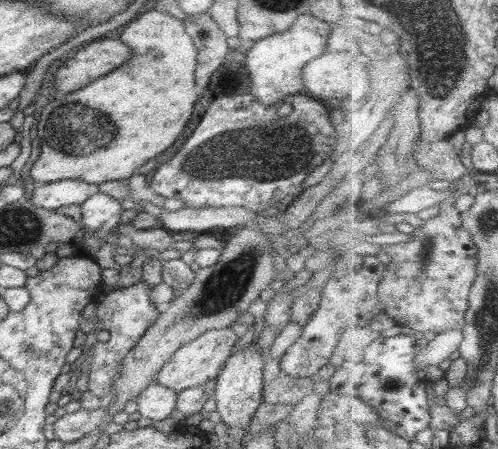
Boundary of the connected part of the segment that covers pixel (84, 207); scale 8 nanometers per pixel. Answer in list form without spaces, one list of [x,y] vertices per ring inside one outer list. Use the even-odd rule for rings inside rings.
[[[102,192],[90,196],[81,205],[81,224],[90,231],[106,233],[114,230],[121,224],[120,215],[124,211],[120,203]]]

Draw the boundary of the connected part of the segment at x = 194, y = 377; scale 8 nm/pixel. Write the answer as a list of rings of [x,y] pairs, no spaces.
[[[231,327],[204,332],[192,342],[182,345],[172,354],[172,358],[164,363],[164,366],[158,372],[158,384],[180,392],[186,390],[186,388],[204,385],[209,380],[215,380],[220,374],[220,366],[226,363],[226,360],[230,358],[230,354],[233,354],[232,349],[239,339]]]

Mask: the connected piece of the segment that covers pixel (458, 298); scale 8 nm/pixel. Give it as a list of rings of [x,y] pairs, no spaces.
[[[452,203],[446,204],[445,206],[442,206],[442,212],[440,212],[440,214],[427,220],[426,224],[421,228],[418,228],[413,235],[414,240],[411,242],[384,247],[384,250],[387,252],[387,256],[391,258],[391,261],[388,263],[389,270],[388,274],[386,274],[387,277],[384,278],[382,284],[380,284],[380,297],[382,297],[384,305],[386,305],[385,312],[391,318],[394,318],[400,324],[400,327],[410,327],[411,329],[416,330],[416,332],[435,332],[437,335],[440,335],[449,332],[450,330],[464,331],[467,326],[467,314],[468,312],[471,312],[472,308],[472,287],[476,284],[476,279],[480,276],[480,272],[478,258],[479,247],[475,244],[472,233],[464,227],[463,214],[458,212]]]

